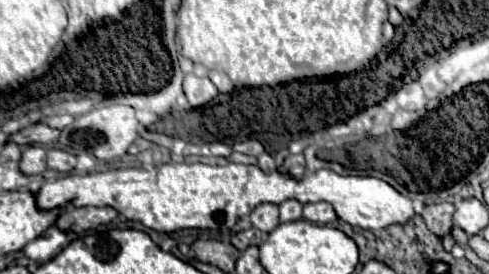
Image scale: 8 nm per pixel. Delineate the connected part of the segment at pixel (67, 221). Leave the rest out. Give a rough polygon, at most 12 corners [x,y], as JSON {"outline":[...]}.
{"outline":[[65,208],[61,230],[87,232],[117,216],[113,208]]}

